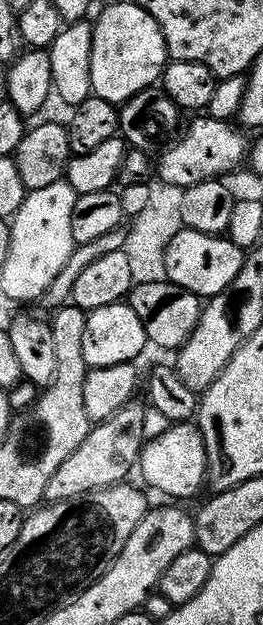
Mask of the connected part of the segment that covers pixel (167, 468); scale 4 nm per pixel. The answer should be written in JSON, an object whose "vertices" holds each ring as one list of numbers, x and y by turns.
{"vertices":[[192,421,179,422,171,424,159,436,148,439,141,448,141,457,139,459,139,471,141,478,146,482,146,487,154,486,161,494,170,494,170,499,181,500,177,498,189,498,192,494,197,494,207,482,207,456,205,455,205,445,201,430]]}

